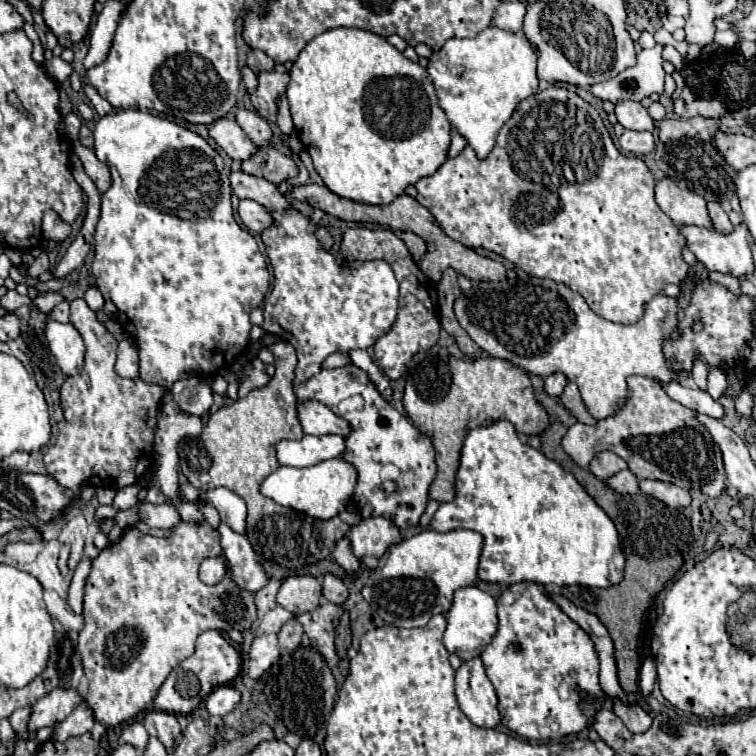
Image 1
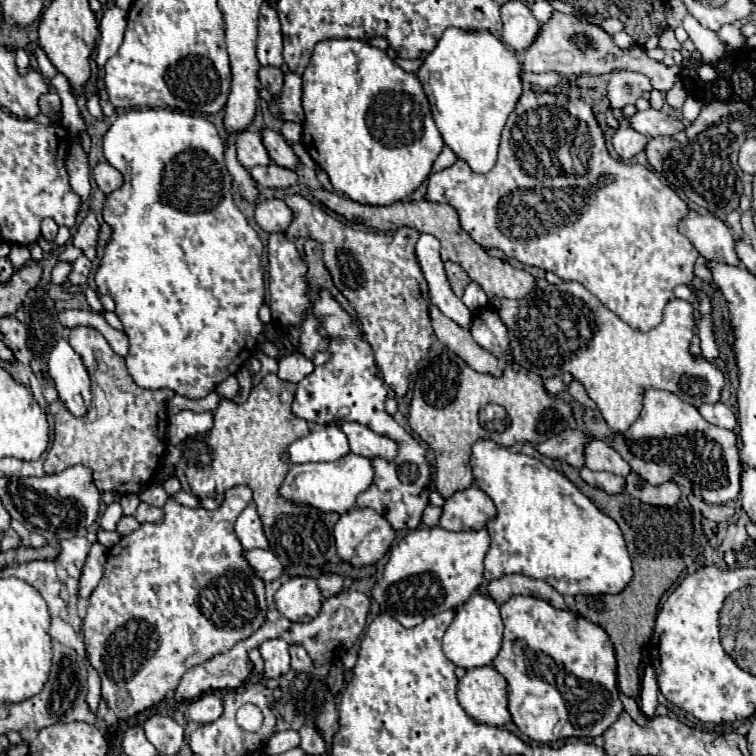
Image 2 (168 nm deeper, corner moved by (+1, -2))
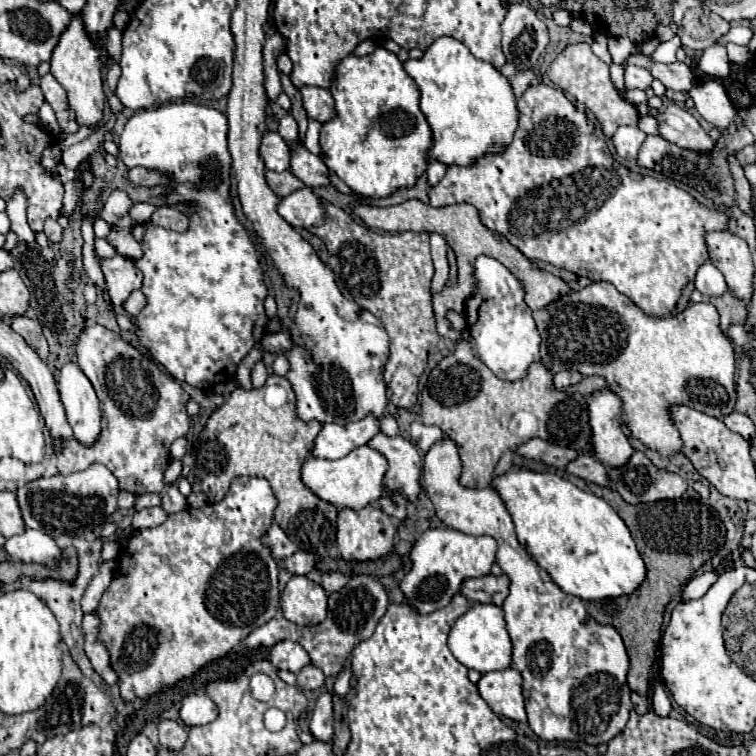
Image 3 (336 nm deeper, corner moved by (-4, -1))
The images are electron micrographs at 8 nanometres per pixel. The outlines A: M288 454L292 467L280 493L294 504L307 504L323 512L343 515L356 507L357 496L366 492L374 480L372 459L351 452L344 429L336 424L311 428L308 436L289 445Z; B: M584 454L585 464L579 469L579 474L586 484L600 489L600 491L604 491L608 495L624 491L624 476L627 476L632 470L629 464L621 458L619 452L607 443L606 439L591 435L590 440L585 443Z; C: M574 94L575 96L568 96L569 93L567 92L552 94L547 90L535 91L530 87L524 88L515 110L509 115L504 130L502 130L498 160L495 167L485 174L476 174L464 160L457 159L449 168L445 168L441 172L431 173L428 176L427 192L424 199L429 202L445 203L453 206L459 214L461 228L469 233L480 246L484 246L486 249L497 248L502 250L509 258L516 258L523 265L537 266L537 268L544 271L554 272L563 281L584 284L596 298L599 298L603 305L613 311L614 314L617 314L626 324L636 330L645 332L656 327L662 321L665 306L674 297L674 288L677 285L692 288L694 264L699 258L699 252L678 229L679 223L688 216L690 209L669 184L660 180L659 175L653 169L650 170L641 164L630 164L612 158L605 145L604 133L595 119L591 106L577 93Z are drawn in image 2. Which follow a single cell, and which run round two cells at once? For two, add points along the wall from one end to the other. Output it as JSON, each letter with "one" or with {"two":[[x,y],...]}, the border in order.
{"A":{"two":[[349,451],[333,461],[304,462],[292,465]]},"B":{"two":[[584,465],[591,469],[610,471],[623,477]]},"C":"one"}

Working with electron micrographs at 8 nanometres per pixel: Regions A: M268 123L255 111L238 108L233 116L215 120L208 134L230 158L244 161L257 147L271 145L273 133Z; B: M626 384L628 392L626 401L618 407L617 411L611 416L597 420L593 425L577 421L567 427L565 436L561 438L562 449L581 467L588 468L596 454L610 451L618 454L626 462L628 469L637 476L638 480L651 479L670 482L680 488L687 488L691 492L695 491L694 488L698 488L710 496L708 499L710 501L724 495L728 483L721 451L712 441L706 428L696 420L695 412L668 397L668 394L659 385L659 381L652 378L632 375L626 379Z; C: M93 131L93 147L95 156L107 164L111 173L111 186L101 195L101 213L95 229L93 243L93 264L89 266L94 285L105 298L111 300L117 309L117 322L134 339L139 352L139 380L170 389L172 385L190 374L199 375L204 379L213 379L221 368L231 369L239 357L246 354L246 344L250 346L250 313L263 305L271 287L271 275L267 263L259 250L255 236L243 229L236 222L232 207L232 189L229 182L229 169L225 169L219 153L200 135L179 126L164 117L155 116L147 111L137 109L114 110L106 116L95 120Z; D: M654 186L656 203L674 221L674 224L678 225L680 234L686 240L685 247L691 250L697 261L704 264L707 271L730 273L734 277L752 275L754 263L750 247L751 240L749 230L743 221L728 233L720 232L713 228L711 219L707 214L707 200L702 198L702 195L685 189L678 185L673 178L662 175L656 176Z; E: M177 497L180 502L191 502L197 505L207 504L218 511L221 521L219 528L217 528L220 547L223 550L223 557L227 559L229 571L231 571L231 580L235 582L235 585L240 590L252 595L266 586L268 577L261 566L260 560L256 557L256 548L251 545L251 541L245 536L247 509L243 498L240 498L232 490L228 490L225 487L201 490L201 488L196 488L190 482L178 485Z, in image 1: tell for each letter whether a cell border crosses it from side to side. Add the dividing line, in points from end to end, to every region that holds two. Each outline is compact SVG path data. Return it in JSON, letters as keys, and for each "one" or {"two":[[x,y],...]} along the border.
{"A":{"two":[[233,115],[237,125],[256,147]]},"B":"one","C":"one","D":{"two":[[679,227],[682,224],[712,227]]},"E":{"two":[[221,522],[225,522],[237,533],[244,535]]}}

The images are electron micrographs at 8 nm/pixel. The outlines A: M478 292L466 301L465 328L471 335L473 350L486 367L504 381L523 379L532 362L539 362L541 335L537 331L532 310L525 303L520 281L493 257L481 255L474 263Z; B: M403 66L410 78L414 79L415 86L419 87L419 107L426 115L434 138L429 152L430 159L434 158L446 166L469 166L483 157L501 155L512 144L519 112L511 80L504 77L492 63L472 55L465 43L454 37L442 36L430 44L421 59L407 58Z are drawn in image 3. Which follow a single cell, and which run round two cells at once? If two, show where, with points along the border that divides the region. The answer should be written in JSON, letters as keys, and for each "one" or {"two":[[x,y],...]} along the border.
{"A":"one","B":"one"}

